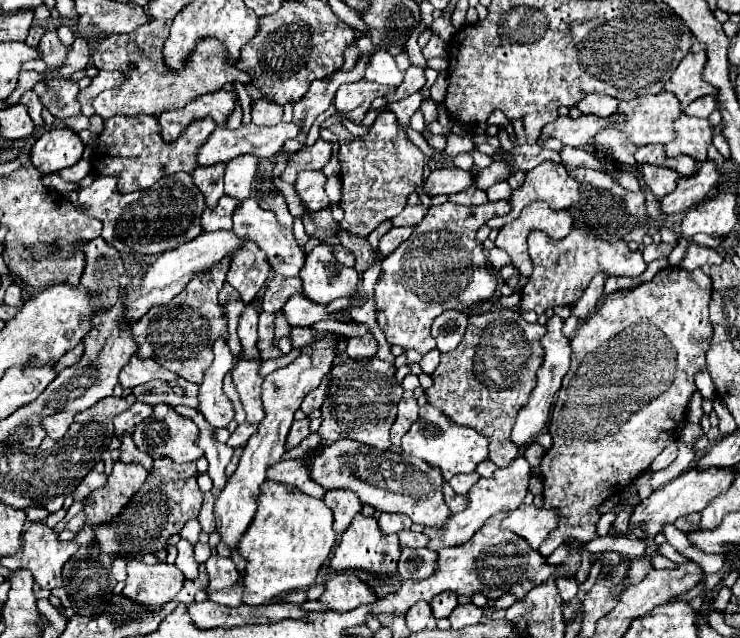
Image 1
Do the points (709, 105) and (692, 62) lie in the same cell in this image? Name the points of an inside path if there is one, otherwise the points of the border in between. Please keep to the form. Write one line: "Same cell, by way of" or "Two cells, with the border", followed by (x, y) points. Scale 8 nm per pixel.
Two cells, with the border (683, 109), (689, 106), (691, 102), (697, 100), (697, 98), (701, 98), (701, 96), (715, 95)

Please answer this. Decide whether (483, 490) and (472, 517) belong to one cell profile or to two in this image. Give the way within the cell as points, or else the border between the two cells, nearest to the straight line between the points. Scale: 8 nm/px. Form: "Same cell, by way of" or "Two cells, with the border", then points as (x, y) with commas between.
Same cell, by way of (483, 505)

